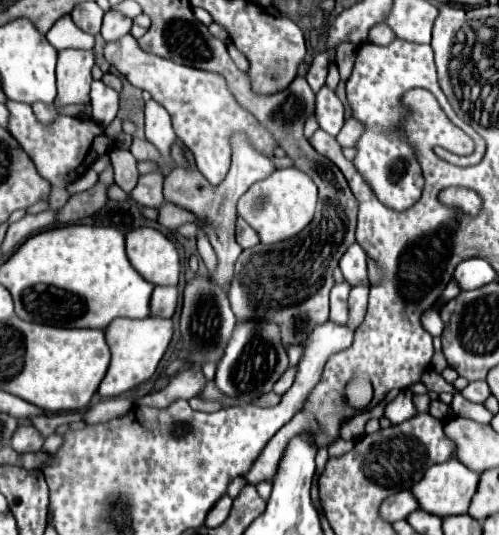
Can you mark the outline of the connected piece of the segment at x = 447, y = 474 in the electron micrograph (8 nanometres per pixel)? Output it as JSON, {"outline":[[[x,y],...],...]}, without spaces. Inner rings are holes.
{"outline":[[[451,457],[447,463],[439,463],[427,469],[427,475],[411,487],[413,497],[417,499],[419,507],[427,513],[447,517],[447,515],[461,515],[467,513],[469,503],[475,495],[475,485],[479,483],[479,473],[467,469],[459,459]]]}

